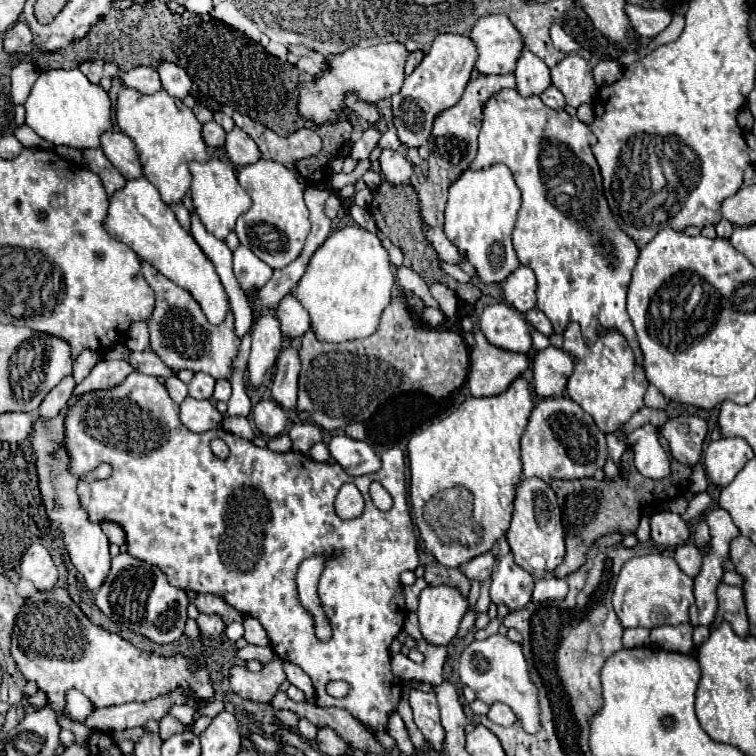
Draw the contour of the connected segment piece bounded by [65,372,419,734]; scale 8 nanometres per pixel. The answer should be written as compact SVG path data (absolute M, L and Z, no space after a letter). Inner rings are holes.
M133 372L127 376L127 380L121 384L121 386L115 386L113 390L99 390L99 392L93 392L93 394L83 394L71 408L69 408L69 414L67 414L67 420L65 420L65 446L69 446L69 456L73 458L73 474L77 476L83 476L87 472L93 472L97 466L101 464L109 464L113 468L111 476L105 478L105 480L93 480L93 482L87 482L87 480L79 480L77 484L77 494L79 494L79 500L83 504L83 508L87 510L89 514L89 520L91 522L103 522L103 520L113 520L117 524L121 524L121 528L125 530L125 536L127 536L127 550L129 554L133 554L135 558L139 560L145 560L149 564L155 564L155 566L161 566L163 574L169 578L169 582L181 590L193 590L197 594L215 594L219 598L223 598L229 606L233 606L235 610L247 614L247 616L253 616L261 622L261 626L265 628L267 636L271 638L271 648L275 650L277 656L283 656L283 660L289 660L289 662L295 662L297 666L303 668L303 672L307 672L313 680L313 686L315 686L315 704L319 708L345 708L353 718L357 718L371 734L381 734L381 732L387 732L387 718L391 712L397 710L397 704L401 700L401 680L397 680L391 672L391 666L389 666L389 660L391 660L391 654L389 654L389 646L391 642L397 638L397 634L401 632L403 628L403 622L407 618L407 610L405 610L405 596L403 596L403 586L401 586L401 572L405 570L415 570L419 566L419 552L417 552L417 536L415 536L415 530L413 530L413 520L411 520L411 514L409 514L409 506L407 506L407 486L405 486L405 454L401 448L393 446L389 450L385 450L383 454L383 466L377 474L367 474L367 476L349 476L345 474L345 470L337 464L337 462L317 462L313 458L309 458L307 454L301 454L301 452L267 452L269 448L259 448L255 446L253 442L249 440L243 440L239 436L233 436L231 432L219 428L219 430L211 430L211 432L205 432L205 434L195 434L191 432L189 428L185 428L179 420L179 406L171 400L171 396L167 394L167 388L155 378L155 376L147 376L147 374L141 374L141 372ZM213 438L221 438L227 442L231 454L227 460L219 460L213 452L211 452L211 440ZM379 480L379 484L391 494L393 498L393 506L389 512L381 512L373 500L371 500L371 494L369 494L369 486ZM347 482L353 482L363 498L365 498L365 512L361 518L355 518L355 520L341 520L337 514L335 514L335 496L339 492L339 488ZM319 552L325 552L325 554L333 554L335 560L327 562L325 564L325 570L319 578L319 600L321 600L321 606L325 610L325 616L327 620L331 622L331 630L333 630L333 636L329 640L319 640L315 636L315 618L313 614L301 604L299 596L297 596L297 586L295 586L295 576L297 576L297 568L299 564L313 556L313 554L319 554ZM333 680L343 680L351 686L349 694L343 696L343 698L333 698L325 692L325 686Z

